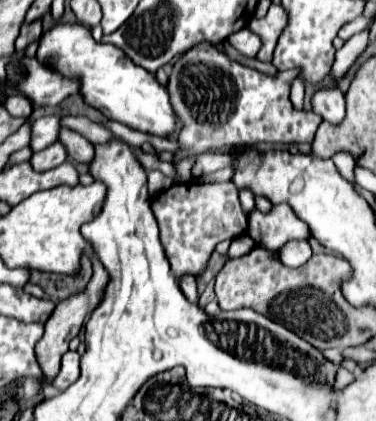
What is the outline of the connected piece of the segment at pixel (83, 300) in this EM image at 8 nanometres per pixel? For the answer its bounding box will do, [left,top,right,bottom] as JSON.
[36,255,108,385]

